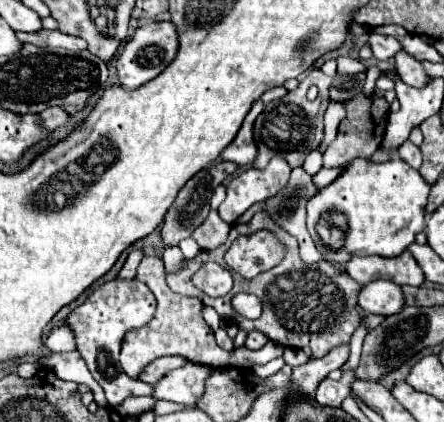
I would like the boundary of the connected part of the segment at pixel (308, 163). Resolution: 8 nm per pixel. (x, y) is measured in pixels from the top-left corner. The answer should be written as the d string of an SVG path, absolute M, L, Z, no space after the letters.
M313 149L313 151L307 155L307 159L305 159L305 163L303 163L303 169L305 169L305 173L315 175L315 173L321 169L321 165L323 165L321 151L319 151L319 149Z

